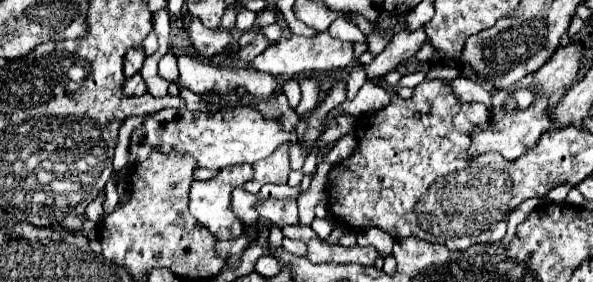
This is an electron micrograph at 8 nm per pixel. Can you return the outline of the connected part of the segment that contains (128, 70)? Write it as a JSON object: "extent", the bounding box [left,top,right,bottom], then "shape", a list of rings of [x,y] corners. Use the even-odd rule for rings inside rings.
{"extent":[124,46,146,76],"shape":[[[142,46],[130,48],[126,52],[126,56],[124,56],[124,74],[132,76],[134,72],[138,72],[142,68],[142,64],[144,64],[144,58],[146,58],[146,54],[144,54]]]}

